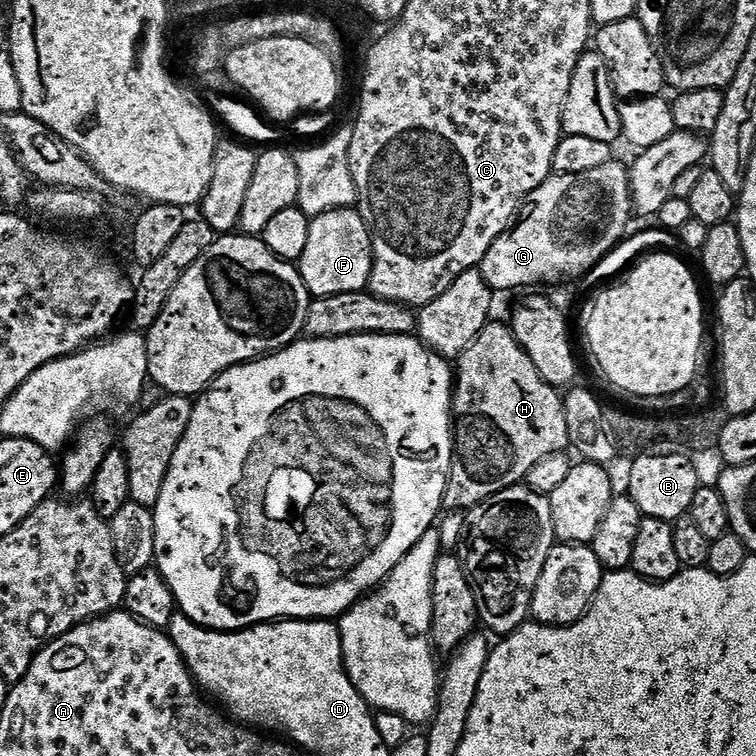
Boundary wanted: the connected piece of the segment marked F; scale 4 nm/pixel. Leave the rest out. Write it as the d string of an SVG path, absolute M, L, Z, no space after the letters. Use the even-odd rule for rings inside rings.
M355 207L335 208L321 216L311 217L310 238L306 242L306 250L298 261L300 276L313 297L330 294L346 294L362 292L368 288L368 280L372 276L372 229L369 221L356 213Z

